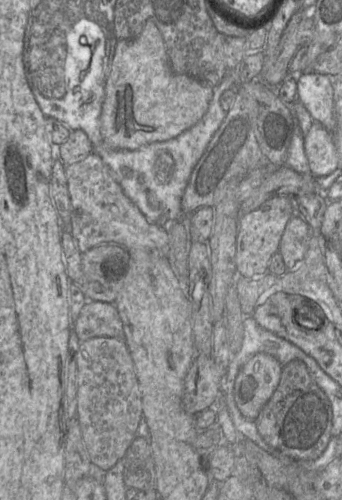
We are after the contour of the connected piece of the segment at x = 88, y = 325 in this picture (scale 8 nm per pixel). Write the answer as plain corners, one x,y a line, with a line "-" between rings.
87,301
73,324
81,342
94,337
124,340
123,323
114,303

